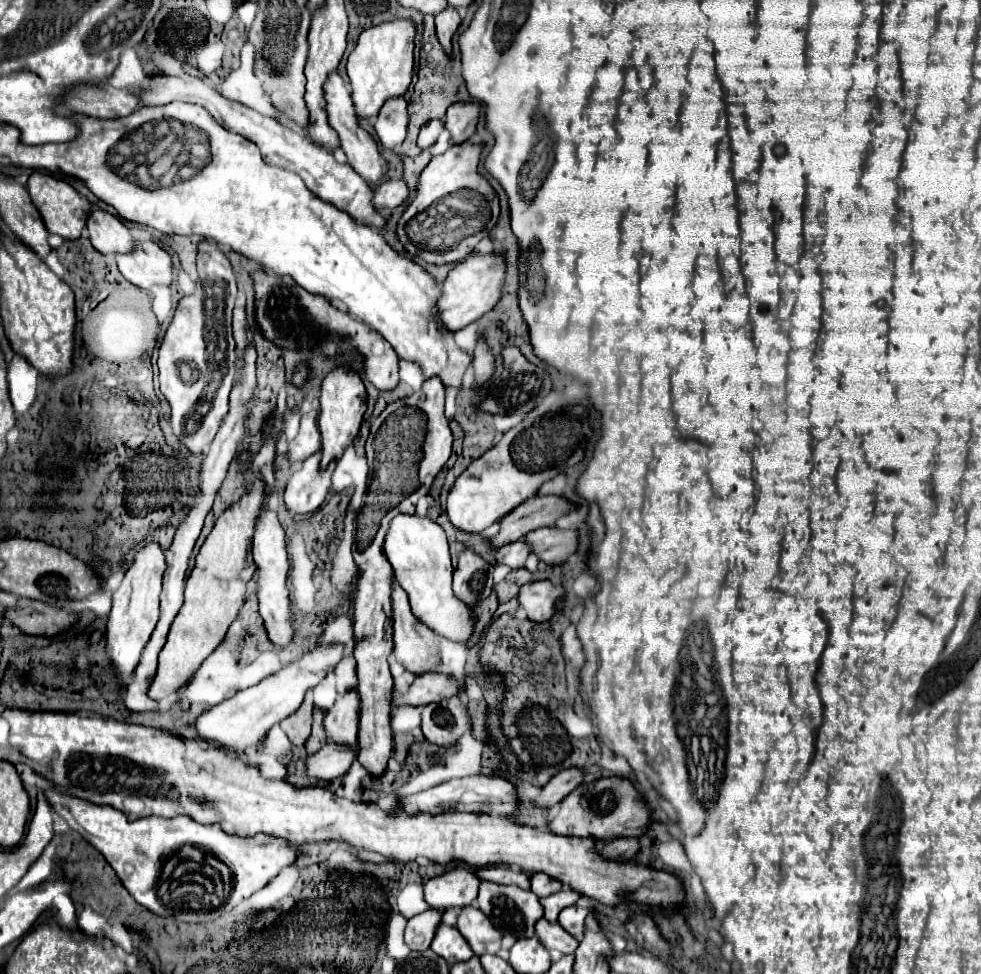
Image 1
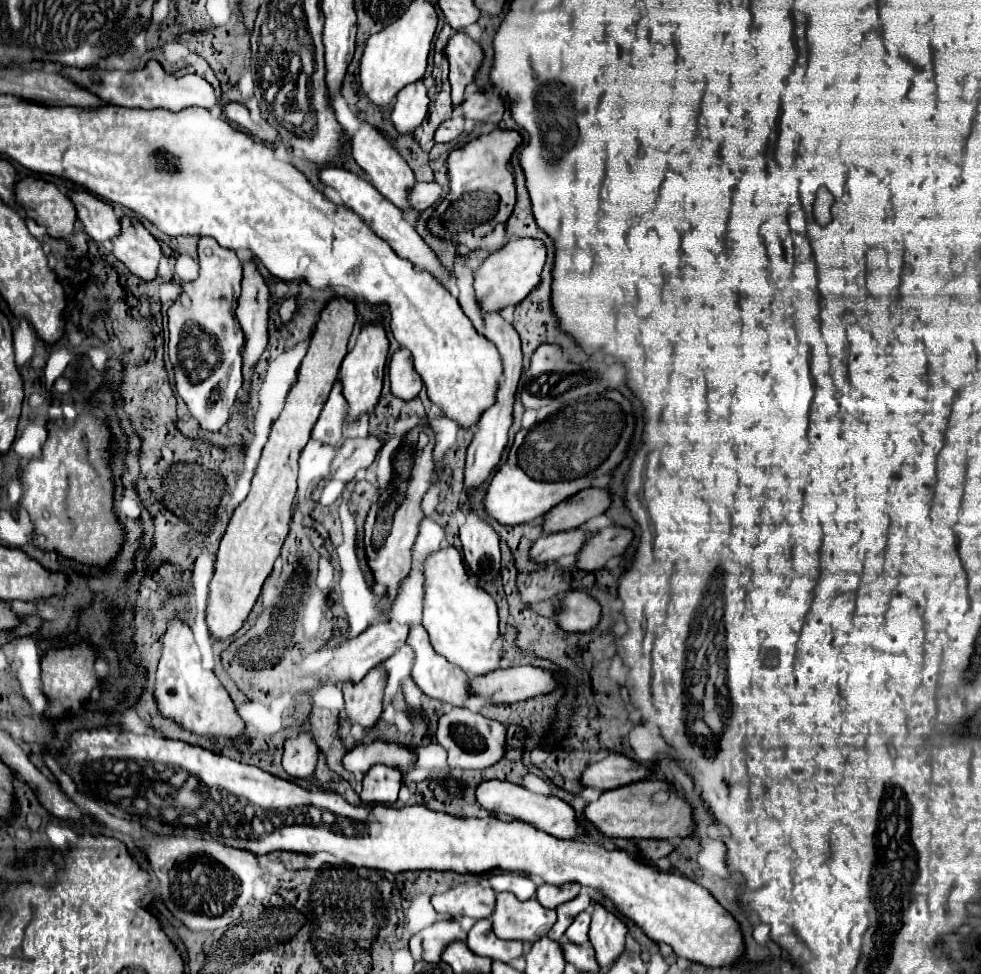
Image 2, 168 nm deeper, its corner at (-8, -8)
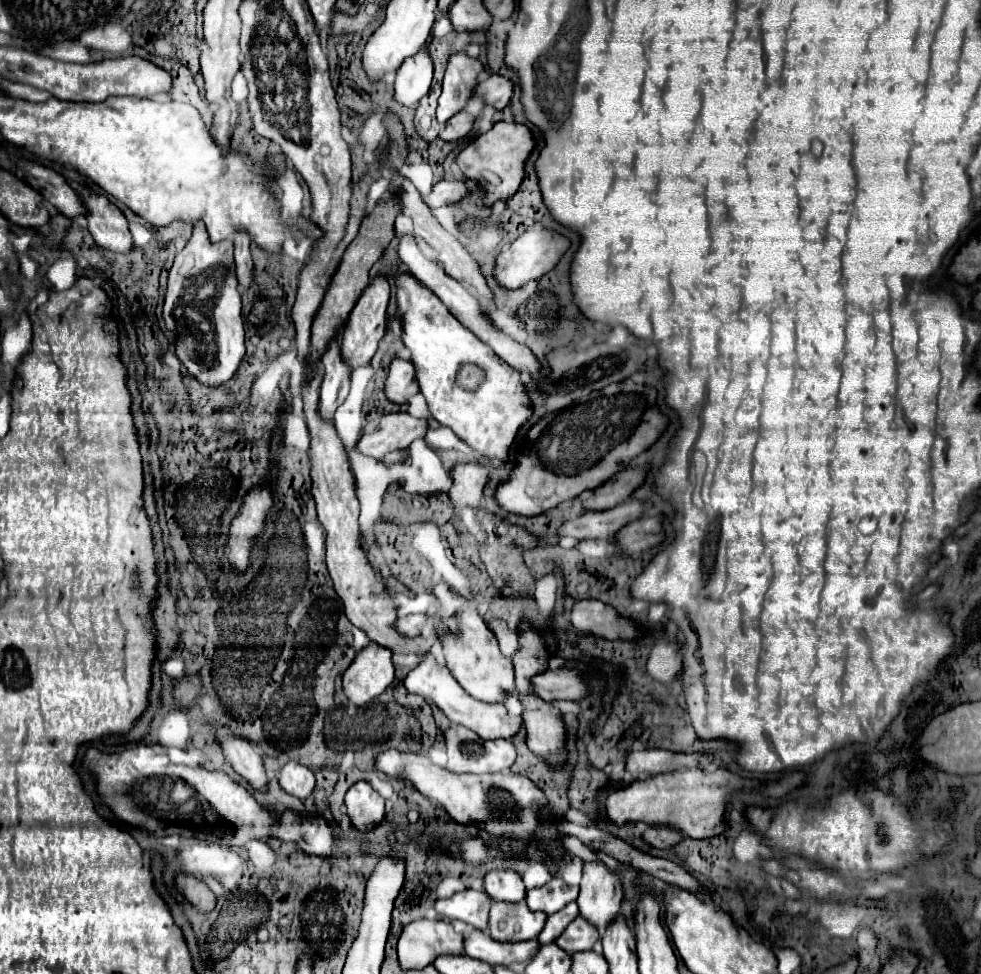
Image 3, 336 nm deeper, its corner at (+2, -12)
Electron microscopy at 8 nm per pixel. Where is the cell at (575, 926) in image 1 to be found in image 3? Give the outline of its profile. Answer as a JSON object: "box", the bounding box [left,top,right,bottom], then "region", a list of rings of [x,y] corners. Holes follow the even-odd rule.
{"box":[556,916,600,954],"region":[[[576,916],[566,926],[566,930],[558,936],[556,944],[560,948],[564,948],[568,954],[572,954],[572,952],[580,952],[580,950],[590,950],[598,938],[600,938],[598,930],[594,930],[594,926],[590,926],[584,918]]]}

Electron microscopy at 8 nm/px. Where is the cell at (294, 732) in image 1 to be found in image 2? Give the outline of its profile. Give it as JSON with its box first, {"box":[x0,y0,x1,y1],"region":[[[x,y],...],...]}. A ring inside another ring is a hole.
{"box":[282,732,318,780],"region":[[[300,732],[298,736],[294,736],[284,744],[282,766],[286,774],[290,774],[292,778],[300,780],[312,778],[316,762],[318,762],[318,746],[312,744],[312,734]]]}

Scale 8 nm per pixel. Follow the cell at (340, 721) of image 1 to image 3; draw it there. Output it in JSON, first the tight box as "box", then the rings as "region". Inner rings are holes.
{"box":[342,642,394,708],"region":[[[370,642],[368,648],[360,650],[354,658],[354,662],[350,664],[350,668],[344,672],[342,676],[342,690],[348,698],[350,704],[362,708],[368,702],[372,702],[374,698],[378,698],[390,684],[394,682],[394,666],[392,666],[392,650]]]}

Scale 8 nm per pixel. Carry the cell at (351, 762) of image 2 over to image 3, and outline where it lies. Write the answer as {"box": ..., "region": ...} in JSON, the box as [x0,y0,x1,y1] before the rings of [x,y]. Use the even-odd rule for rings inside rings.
{"box":[376,748,548,842],"region":[[[394,748],[378,754],[376,768],[388,776],[398,776],[404,782],[410,782],[420,794],[430,798],[434,804],[442,806],[456,822],[474,824],[494,836],[520,838],[524,842],[528,842],[530,834],[538,828],[536,812],[542,804],[548,802],[546,796],[526,776],[510,772],[454,774],[442,766],[432,764],[426,756],[400,752]]]}

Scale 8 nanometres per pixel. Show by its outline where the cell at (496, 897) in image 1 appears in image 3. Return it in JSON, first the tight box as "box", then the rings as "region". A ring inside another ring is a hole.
{"box":[488,900,546,942],"region":[[[524,900],[520,904],[494,902],[490,908],[488,928],[492,938],[498,942],[534,940],[538,938],[544,924],[546,924],[546,914],[530,912]]]}

